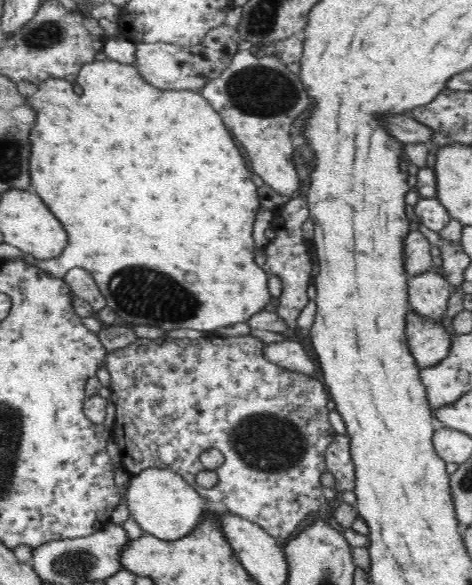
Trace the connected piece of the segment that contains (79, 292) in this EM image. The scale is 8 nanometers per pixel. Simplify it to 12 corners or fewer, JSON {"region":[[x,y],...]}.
{"region":[[71,267],[64,278],[72,295],[101,311],[106,299],[93,276]]}

